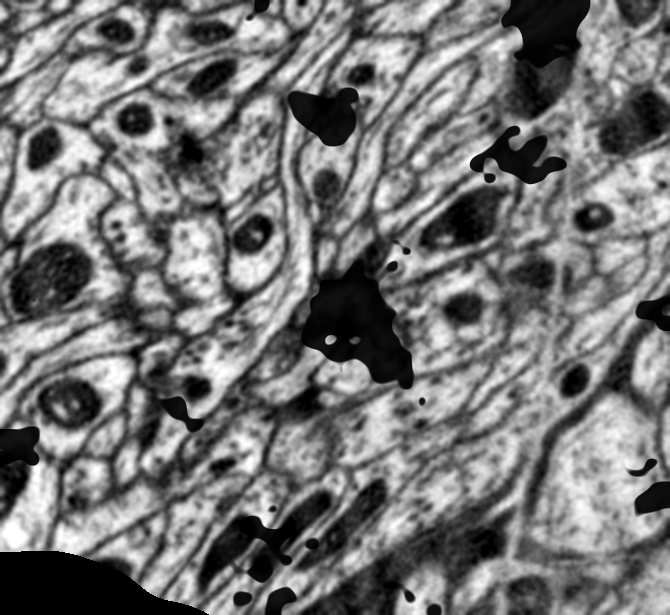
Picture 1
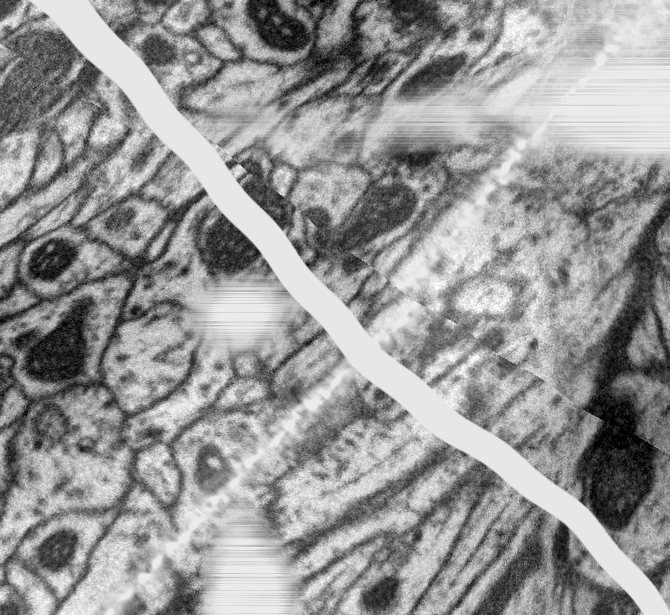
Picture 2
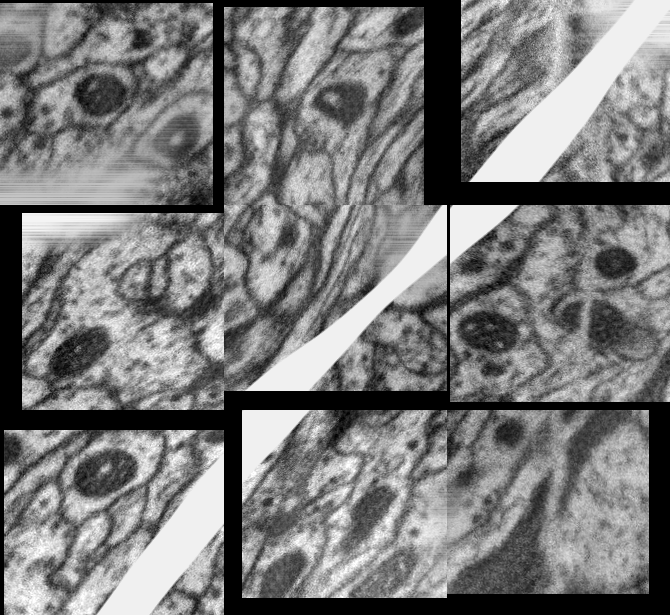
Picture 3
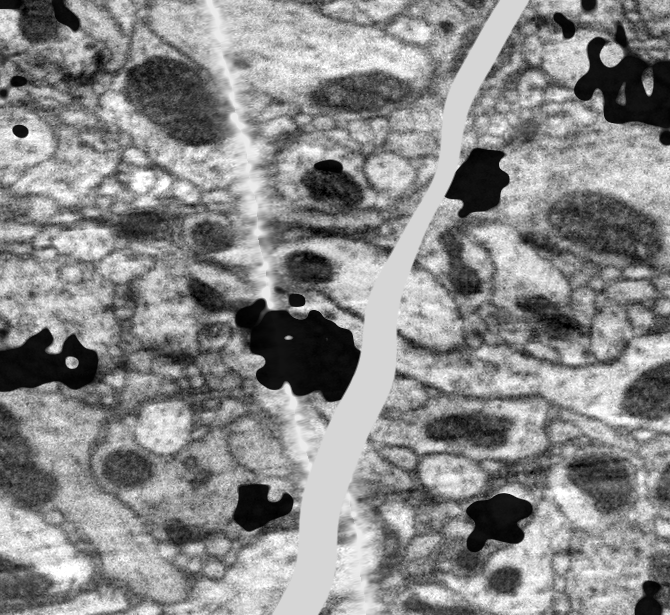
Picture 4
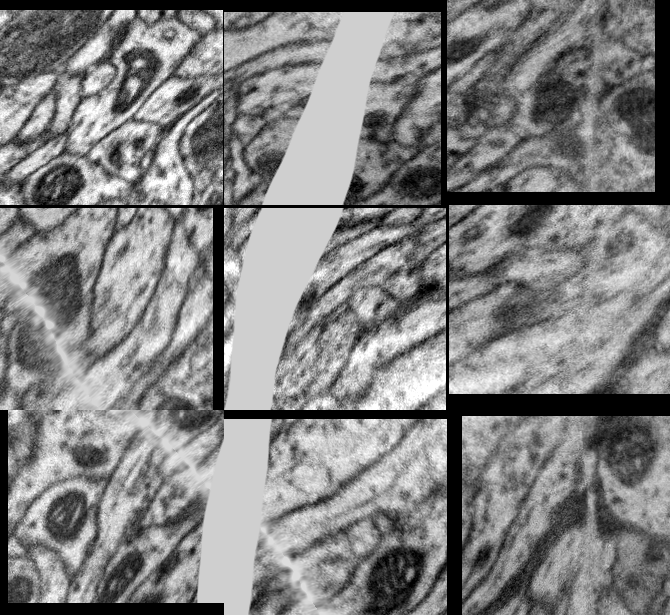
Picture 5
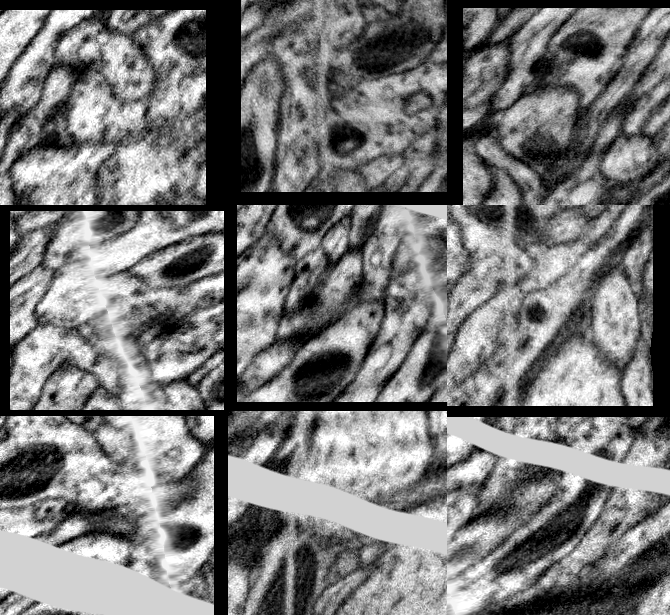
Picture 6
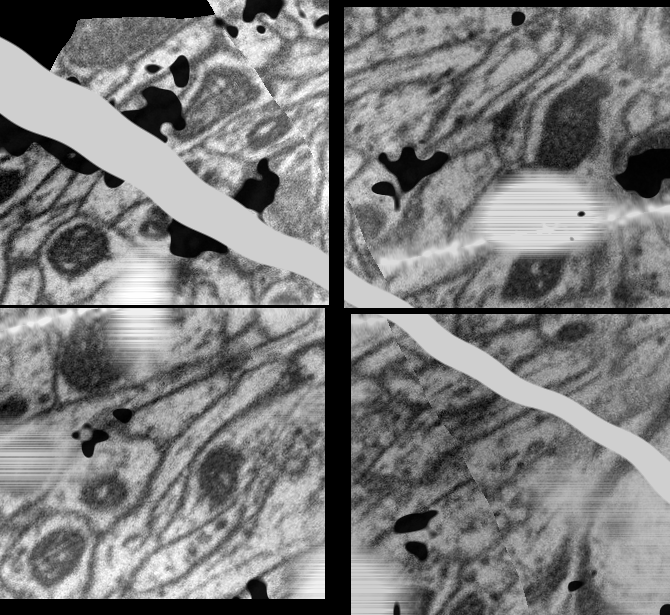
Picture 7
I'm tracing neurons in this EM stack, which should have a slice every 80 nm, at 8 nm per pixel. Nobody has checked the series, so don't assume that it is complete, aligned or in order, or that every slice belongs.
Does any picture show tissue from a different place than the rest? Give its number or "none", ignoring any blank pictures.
4

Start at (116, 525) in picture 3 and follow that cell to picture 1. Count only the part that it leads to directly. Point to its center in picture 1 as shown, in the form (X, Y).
(102, 443)

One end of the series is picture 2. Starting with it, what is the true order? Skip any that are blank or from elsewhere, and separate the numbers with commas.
2, 5, 7, 1, 6, 3

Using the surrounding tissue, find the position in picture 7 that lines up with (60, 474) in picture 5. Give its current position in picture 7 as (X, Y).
(71, 506)

